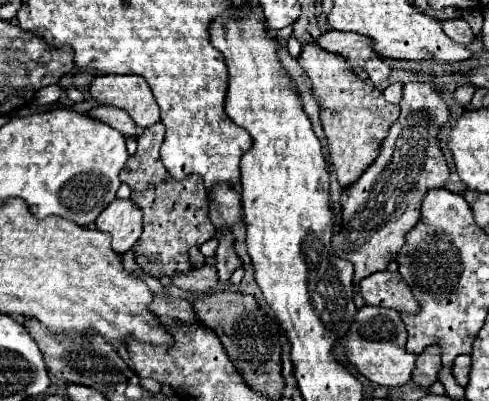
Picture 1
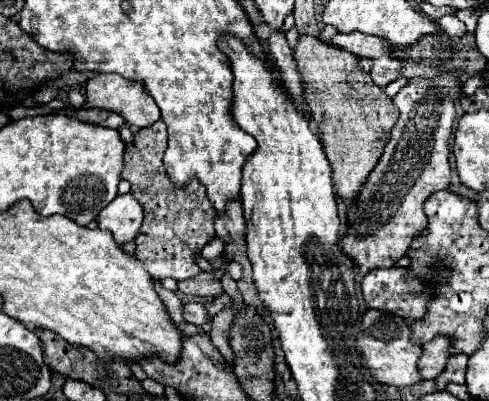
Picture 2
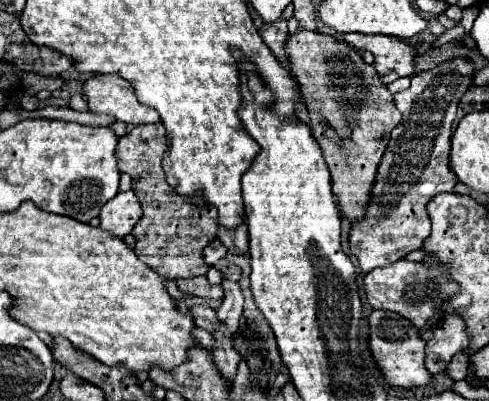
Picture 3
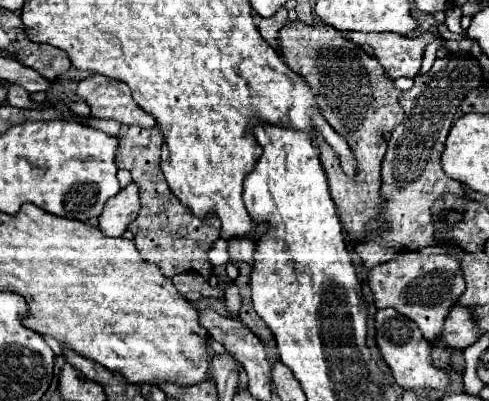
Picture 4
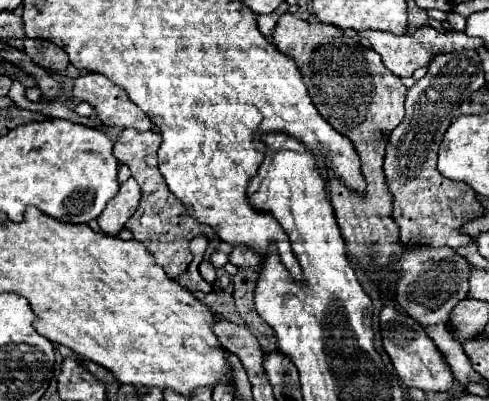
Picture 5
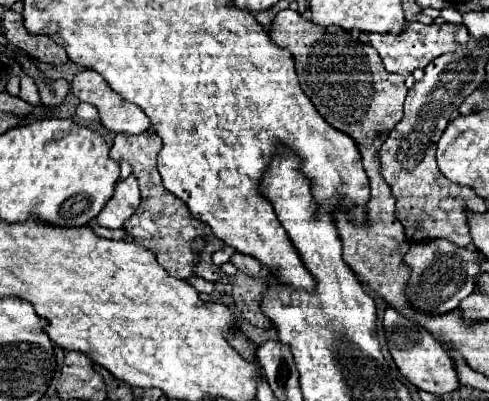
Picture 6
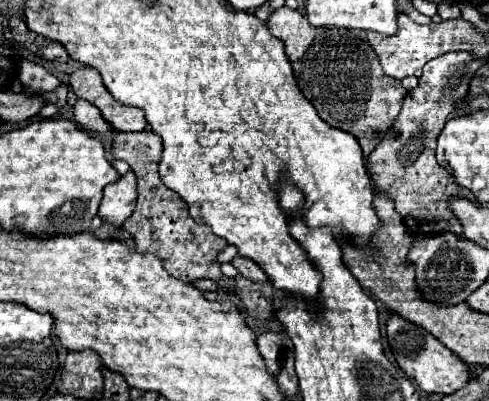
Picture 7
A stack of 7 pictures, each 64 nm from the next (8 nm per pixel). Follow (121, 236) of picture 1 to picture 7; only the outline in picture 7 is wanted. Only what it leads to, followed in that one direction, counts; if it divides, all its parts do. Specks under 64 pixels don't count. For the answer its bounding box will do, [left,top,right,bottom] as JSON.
[98,170,136,224]

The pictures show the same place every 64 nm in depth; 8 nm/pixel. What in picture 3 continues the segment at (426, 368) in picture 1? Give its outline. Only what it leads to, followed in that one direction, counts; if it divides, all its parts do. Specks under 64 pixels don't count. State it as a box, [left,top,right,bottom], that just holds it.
[426,314,470,374]

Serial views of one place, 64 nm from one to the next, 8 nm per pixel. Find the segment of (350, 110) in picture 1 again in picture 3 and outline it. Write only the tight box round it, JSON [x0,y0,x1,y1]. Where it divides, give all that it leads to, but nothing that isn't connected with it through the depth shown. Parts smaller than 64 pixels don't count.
[286,28,402,224]

